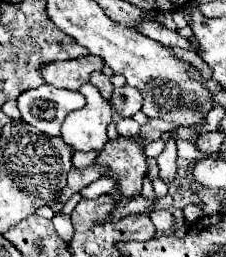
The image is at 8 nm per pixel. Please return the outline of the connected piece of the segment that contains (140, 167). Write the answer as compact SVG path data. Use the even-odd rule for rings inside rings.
M117 136L115 140L109 140L97 156L97 162L107 164L111 174L117 176L119 186L125 190L121 192L123 196L135 196L139 194L137 190L141 190L141 180L147 172L147 158L141 150L143 148L131 138Z

